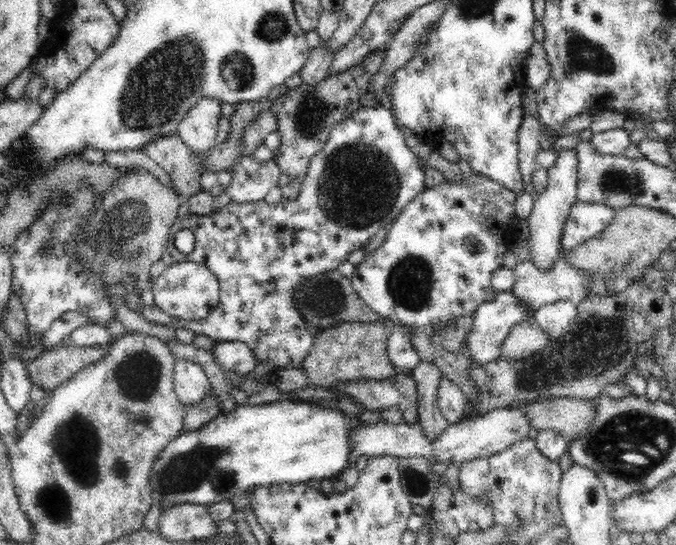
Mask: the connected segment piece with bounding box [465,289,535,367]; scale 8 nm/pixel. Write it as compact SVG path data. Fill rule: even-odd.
M513 289L504 290L504 292L496 293L494 300L483 302L474 313L474 322L472 322L472 330L465 335L465 344L467 344L467 352L469 358L476 367L490 364L501 356L501 348L503 340L510 334L510 330L516 324L524 322L533 317L534 311L526 309L516 298Z

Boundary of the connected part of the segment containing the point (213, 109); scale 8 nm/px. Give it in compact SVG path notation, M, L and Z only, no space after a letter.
M202 97L178 123L175 132L192 151L202 154L214 146L222 103L220 99Z

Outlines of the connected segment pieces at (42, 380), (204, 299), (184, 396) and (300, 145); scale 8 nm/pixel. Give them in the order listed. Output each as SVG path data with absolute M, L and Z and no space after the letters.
M112 339L104 346L78 346L74 343L65 346L58 342L50 350L43 351L34 360L28 361L28 378L33 386L39 386L49 394L79 370L100 360L114 341Z
M180 262L165 268L151 288L156 307L182 321L205 320L217 308L220 292L214 273L206 265L194 262Z
M180 358L173 368L173 385L179 401L185 406L200 402L211 388L200 364Z
M383 49L374 50L346 72L338 76L328 75L314 86L302 82L273 101L271 110L275 112L278 121L276 131L281 140L281 145L273 152L273 161L282 174L290 178L306 176L310 159L324 146L333 126L350 118L360 107L359 98L367 92L371 76L382 66L384 57Z

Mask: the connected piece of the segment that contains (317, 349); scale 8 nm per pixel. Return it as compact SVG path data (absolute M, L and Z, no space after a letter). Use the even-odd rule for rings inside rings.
M387 322L350 323L318 332L313 338L308 356L301 369L308 377L311 386L330 389L340 382L358 382L358 380L382 380L395 372L387 353L387 340L391 334Z

